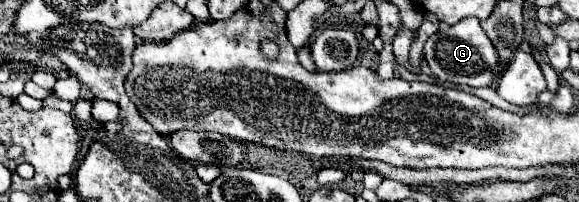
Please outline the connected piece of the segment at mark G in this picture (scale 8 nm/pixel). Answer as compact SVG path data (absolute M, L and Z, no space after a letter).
M473 17L461 19L453 27L443 23L439 31L427 39L423 53L431 73L441 81L465 83L471 87L493 87L493 83L497 83L501 77L497 71L497 51L489 37L483 33L479 19Z

